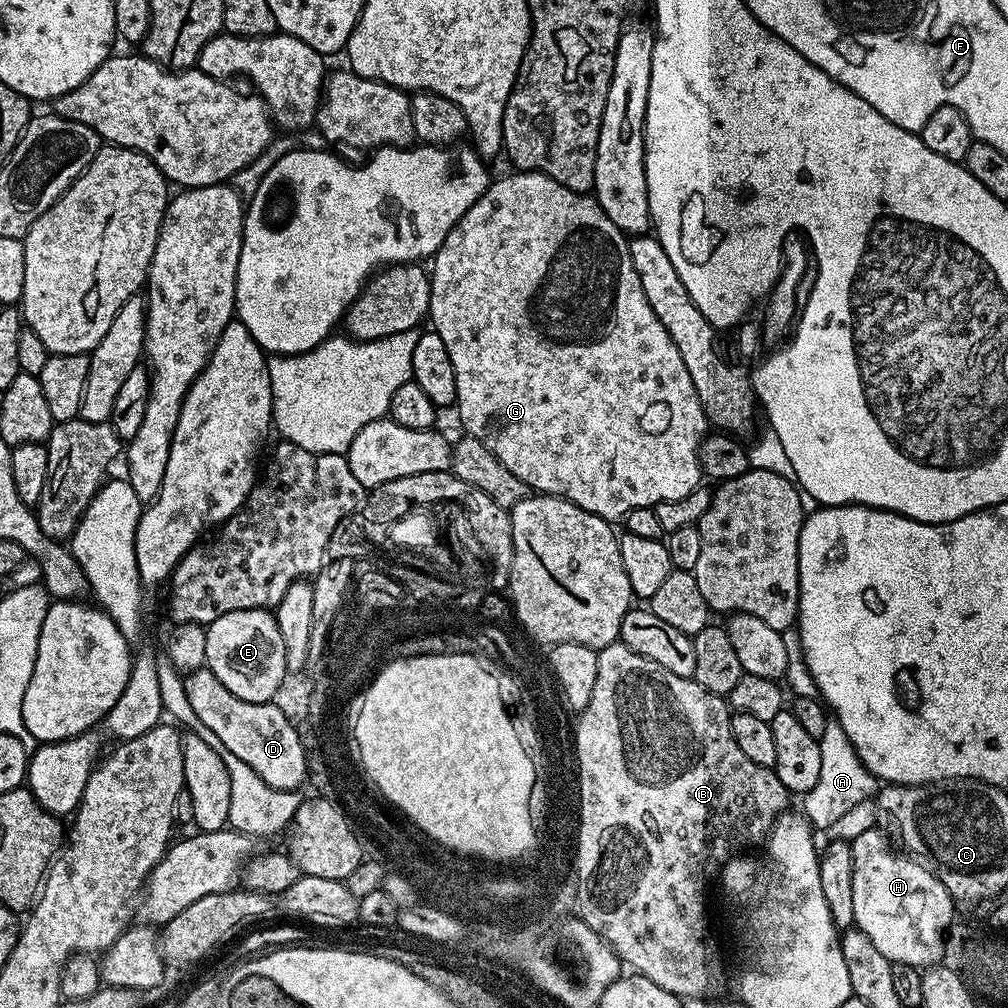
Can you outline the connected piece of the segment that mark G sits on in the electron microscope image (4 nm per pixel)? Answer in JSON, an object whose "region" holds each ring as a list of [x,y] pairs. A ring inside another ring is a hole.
{"region":[[[517,171],[512,175],[516,176],[504,176],[501,180],[493,179],[489,183],[488,189],[482,194],[482,198],[478,198],[478,202],[474,202],[474,206],[470,206],[470,210],[466,210],[466,214],[462,214],[462,218],[450,230],[450,234],[446,234],[446,242],[442,242],[442,246],[430,260],[430,264],[432,264],[432,268],[430,267],[432,289],[430,290],[430,306],[428,307],[428,316],[430,321],[432,320],[430,328],[431,331],[438,334],[438,338],[442,338],[442,342],[450,354],[450,362],[454,362],[454,378],[456,379],[454,412],[460,415],[460,420],[464,423],[463,431],[469,436],[478,438],[478,442],[482,442],[482,446],[486,446],[490,450],[490,454],[494,454],[494,458],[498,458],[498,462],[502,462],[502,466],[506,466],[506,470],[510,470],[510,474],[522,478],[522,482],[526,482],[526,486],[533,493],[560,496],[563,500],[569,500],[574,506],[578,506],[595,516],[600,516],[609,522],[619,521],[627,516],[630,510],[655,508],[662,502],[686,498],[686,494],[690,494],[690,490],[701,487],[702,484],[698,450],[700,443],[710,432],[708,415],[704,413],[704,407],[698,398],[698,390],[694,390],[694,378],[690,378],[690,370],[686,370],[686,362],[682,362],[682,354],[678,350],[678,346],[674,346],[674,338],[670,338],[666,326],[662,326],[662,322],[656,317],[654,310],[650,310],[650,302],[646,302],[642,282],[638,278],[638,274],[634,274],[634,262],[630,262],[629,237],[620,232],[618,226],[614,226],[614,222],[610,222],[610,218],[606,218],[606,214],[600,203],[597,202],[595,195],[570,190],[566,186],[554,182],[554,178],[550,178],[541,172]]]}

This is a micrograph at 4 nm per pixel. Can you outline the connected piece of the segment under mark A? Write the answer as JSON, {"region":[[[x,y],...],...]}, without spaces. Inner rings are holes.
{"region":[[[830,718],[819,740],[821,755],[821,773],[818,782],[803,795],[805,819],[820,832],[826,832],[838,822],[851,807],[871,799],[878,790],[878,781],[871,771],[865,767],[854,750],[853,743],[846,737],[846,732],[835,718]]]}

